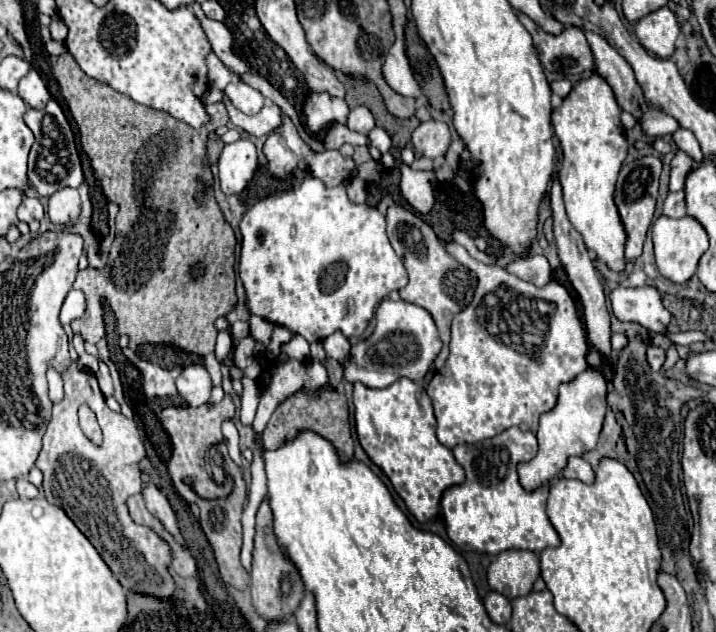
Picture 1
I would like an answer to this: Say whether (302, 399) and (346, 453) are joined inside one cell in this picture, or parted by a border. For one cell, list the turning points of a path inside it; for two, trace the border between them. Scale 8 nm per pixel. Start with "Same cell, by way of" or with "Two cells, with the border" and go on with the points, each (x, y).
Same cell, by way of (324, 422)

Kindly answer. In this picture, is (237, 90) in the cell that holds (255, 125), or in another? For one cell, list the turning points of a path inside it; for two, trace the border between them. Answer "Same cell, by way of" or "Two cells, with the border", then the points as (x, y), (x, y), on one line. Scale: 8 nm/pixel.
Two cells, with the border (224, 95), (227, 95), (230, 103), (237, 110), (249, 116), (258, 114), (263, 109), (266, 99)

